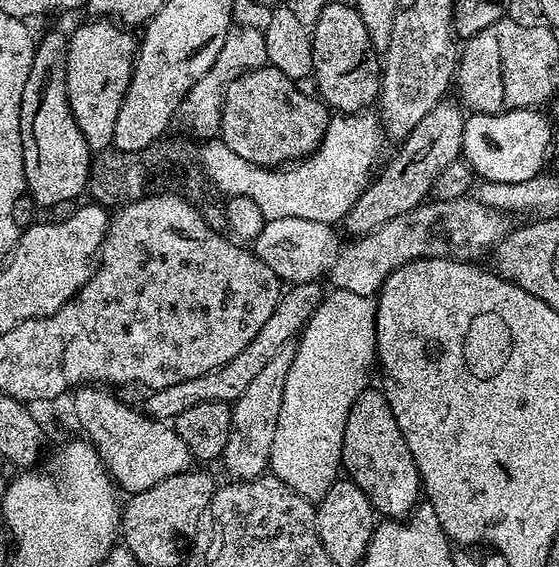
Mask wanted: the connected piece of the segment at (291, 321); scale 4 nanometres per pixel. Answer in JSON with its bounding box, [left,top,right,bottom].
[144,282,324,421]

